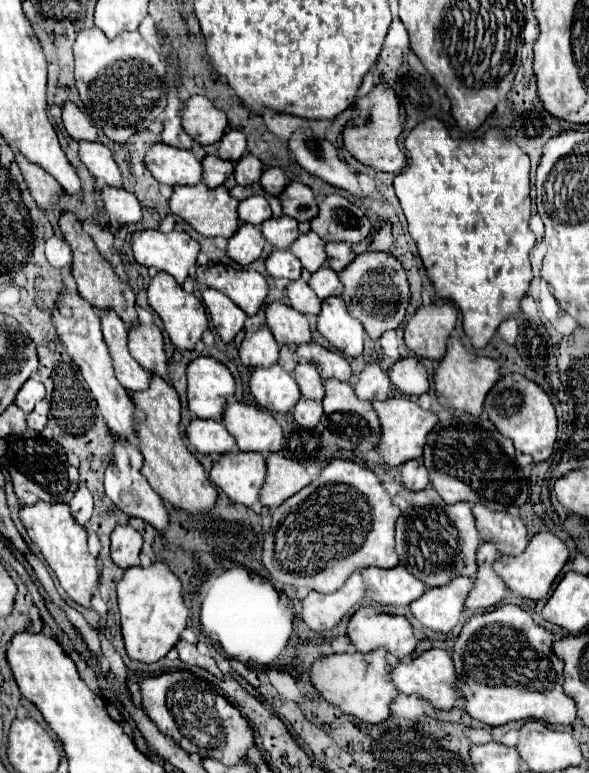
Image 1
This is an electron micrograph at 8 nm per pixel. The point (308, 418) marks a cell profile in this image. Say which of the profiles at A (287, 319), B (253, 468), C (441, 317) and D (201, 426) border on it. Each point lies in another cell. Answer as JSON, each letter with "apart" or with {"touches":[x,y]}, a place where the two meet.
{"A":"apart","B":"apart","C":"apart","D":"apart"}

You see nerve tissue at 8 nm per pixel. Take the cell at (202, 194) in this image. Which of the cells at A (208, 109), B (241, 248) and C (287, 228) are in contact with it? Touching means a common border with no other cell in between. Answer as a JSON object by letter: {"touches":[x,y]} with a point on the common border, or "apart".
{"A":"apart","B":{"touches":[235,231]},"C":"apart"}

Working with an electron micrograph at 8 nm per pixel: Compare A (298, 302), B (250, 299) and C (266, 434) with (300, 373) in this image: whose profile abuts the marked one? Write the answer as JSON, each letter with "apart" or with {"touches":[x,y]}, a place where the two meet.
{"A":"apart","B":"apart","C":"apart"}

